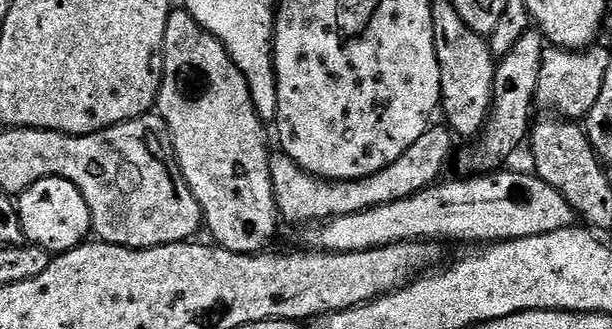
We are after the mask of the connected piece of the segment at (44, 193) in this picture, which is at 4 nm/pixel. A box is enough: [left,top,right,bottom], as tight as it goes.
[17,175,92,253]

